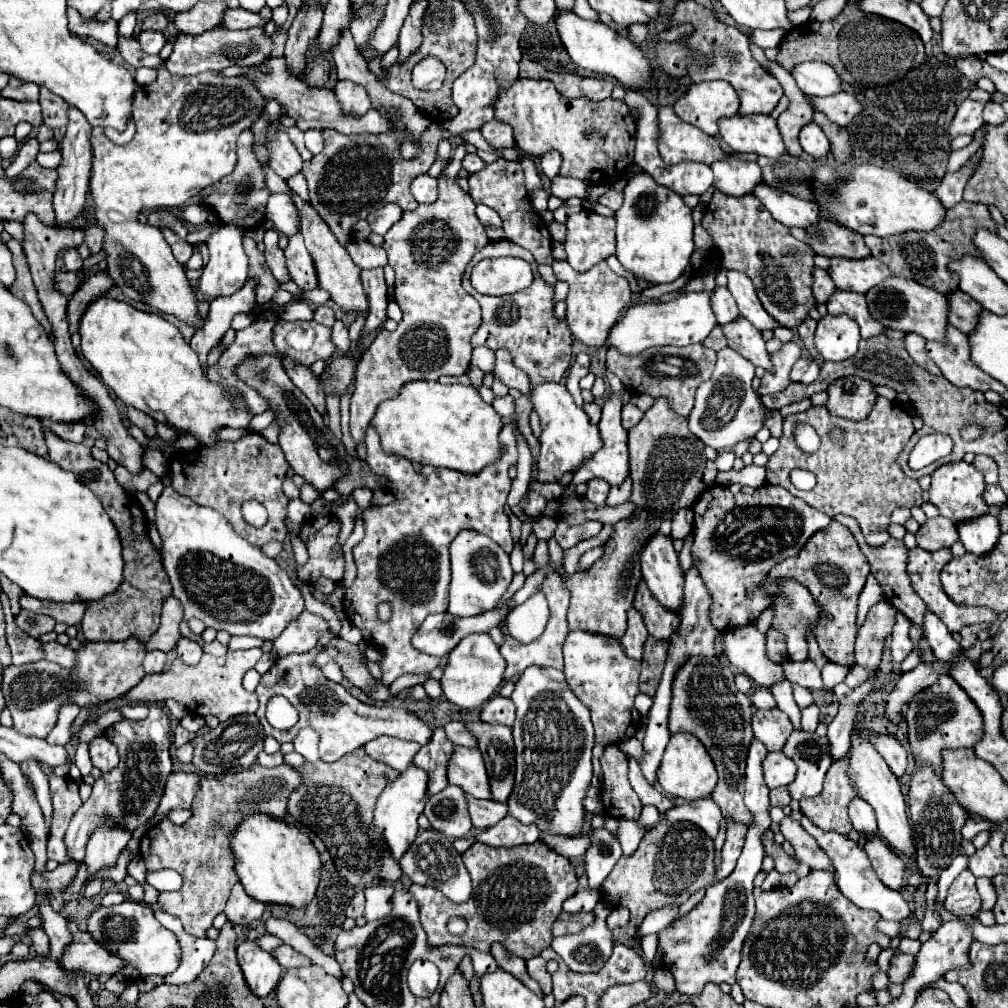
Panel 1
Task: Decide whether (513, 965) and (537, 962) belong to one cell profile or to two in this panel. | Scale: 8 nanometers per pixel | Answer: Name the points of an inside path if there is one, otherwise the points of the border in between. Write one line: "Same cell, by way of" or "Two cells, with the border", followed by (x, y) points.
Two cells, with the border (526, 961), (527, 972), (529, 973), (529, 976), (533, 980), (535, 980), (535, 982), (539, 983), (539, 986), (543, 991), (544, 997)

